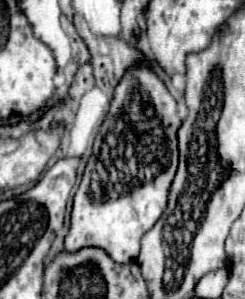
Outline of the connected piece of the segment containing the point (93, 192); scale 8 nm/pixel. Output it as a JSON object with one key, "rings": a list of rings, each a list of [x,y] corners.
{"rings":[[[141,61],[133,67],[129,67],[129,71],[125,71],[125,75],[121,77],[121,83],[115,87],[115,95],[113,95],[113,103],[111,103],[111,109],[95,137],[95,145],[93,145],[93,153],[87,161],[87,167],[85,167],[85,173],[83,173],[83,179],[81,179],[81,185],[75,193],[75,199],[73,199],[73,211],[71,211],[71,227],[69,227],[69,233],[65,237],[65,251],[79,251],[81,247],[101,247],[113,261],[117,263],[129,263],[133,259],[137,259],[139,255],[139,239],[143,237],[143,233],[147,233],[155,221],[163,215],[165,207],[167,207],[167,197],[169,197],[169,187],[171,187],[171,181],[173,181],[173,175],[177,171],[177,129],[181,127],[181,119],[177,117],[177,109],[175,109],[175,99],[171,97],[171,93],[167,91],[165,83],[155,75],[155,71],[151,69],[151,65],[147,61]]]}

